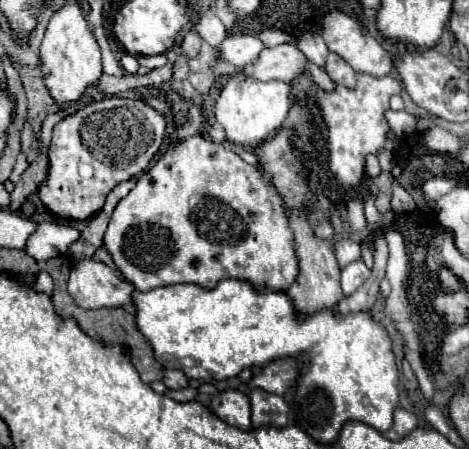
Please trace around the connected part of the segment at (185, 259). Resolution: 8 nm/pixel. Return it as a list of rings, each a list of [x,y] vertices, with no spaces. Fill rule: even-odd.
[[[193,135],[173,143],[165,153],[161,153],[155,159],[149,171],[141,173],[135,189],[131,189],[129,195],[125,195],[117,203],[111,215],[109,227],[105,231],[103,245],[109,249],[119,273],[129,283],[133,283],[137,291],[151,291],[157,287],[177,285],[177,283],[195,283],[195,285],[201,285],[203,289],[213,289],[221,279],[245,279],[249,283],[255,283],[255,287],[271,287],[273,291],[285,291],[285,277],[287,277],[287,289],[289,289],[291,283],[295,281],[295,275],[299,273],[299,267],[295,267],[295,249],[291,247],[291,231],[287,227],[287,215],[283,215],[283,207],[279,207],[279,203],[281,199],[275,195],[275,191],[271,191],[271,185],[267,183],[267,179],[263,179],[263,173],[255,165],[245,163],[237,153],[233,153],[225,145],[215,145],[213,141],[201,135]]]

